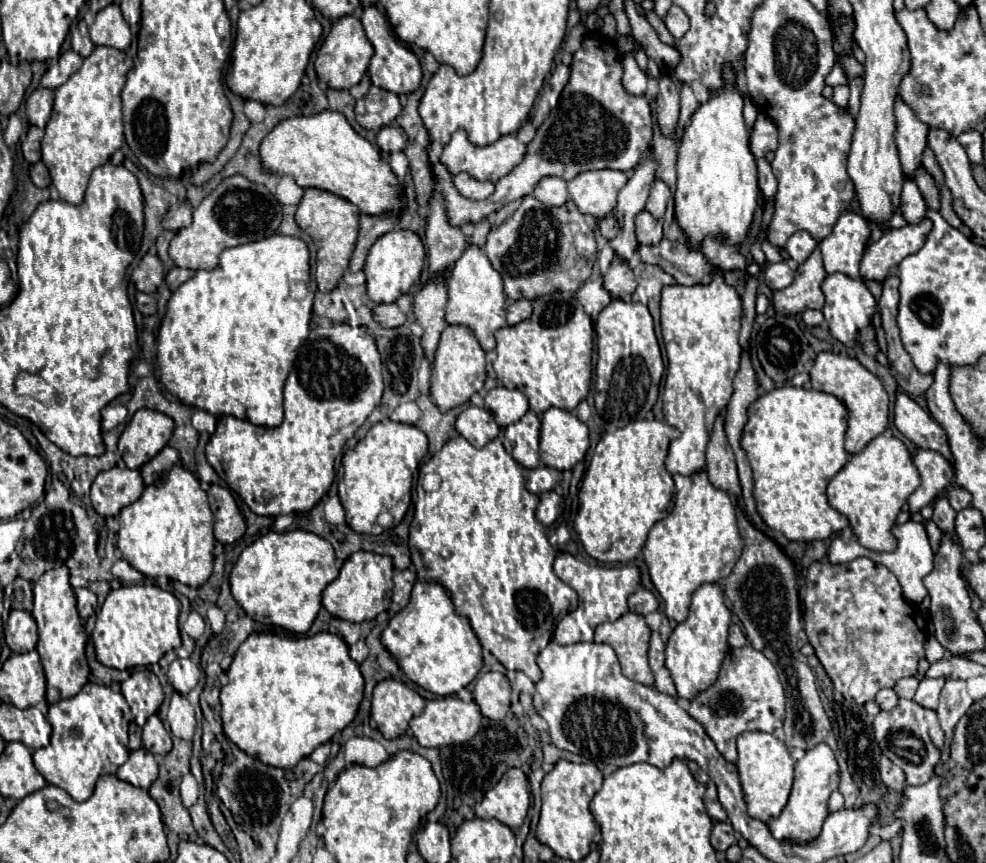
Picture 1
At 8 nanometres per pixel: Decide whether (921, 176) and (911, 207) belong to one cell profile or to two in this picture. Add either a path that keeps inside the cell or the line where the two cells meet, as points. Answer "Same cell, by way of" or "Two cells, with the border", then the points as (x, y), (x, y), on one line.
Two cells, with the border (911, 178), (912, 180), (914, 180), (914, 182), (917, 184), (917, 187), (920, 189), (921, 195), (924, 197), (925, 203), (927, 204), (927, 208)

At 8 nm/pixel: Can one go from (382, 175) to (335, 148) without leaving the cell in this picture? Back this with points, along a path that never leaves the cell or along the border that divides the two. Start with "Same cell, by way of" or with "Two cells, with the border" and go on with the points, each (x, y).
Same cell, by way of (367, 159)

